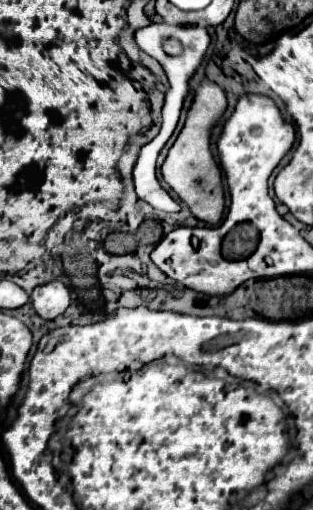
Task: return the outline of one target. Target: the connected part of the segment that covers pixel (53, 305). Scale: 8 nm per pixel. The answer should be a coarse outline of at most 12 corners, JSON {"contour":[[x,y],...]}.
{"contour":[[55,280],[37,286],[31,304],[55,320],[71,304],[71,292]]}

